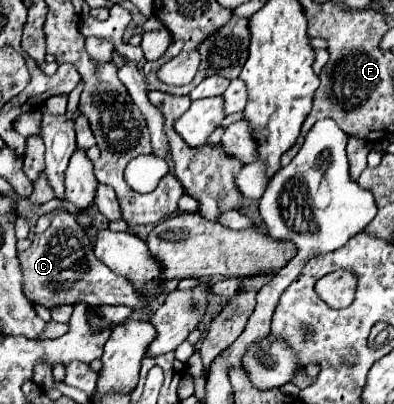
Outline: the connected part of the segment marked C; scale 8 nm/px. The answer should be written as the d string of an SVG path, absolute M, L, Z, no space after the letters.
M59 210L51 226L31 238L31 246L25 252L19 252L19 264L23 270L23 292L27 294L33 306L41 304L45 308L55 308L59 304L75 304L85 300L89 306L95 304L123 304L131 308L143 308L143 298L133 290L133 286L115 276L103 262L93 254L93 240L87 238L85 230L77 224L75 214Z

